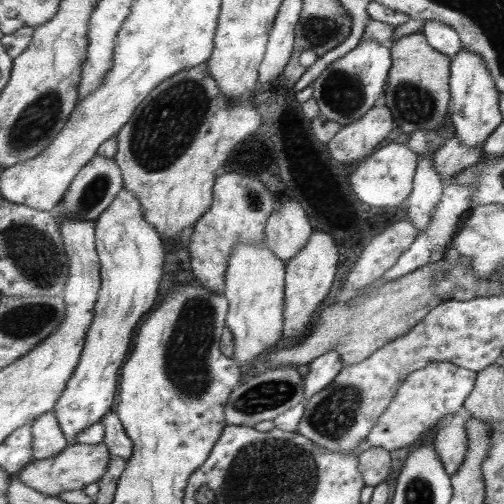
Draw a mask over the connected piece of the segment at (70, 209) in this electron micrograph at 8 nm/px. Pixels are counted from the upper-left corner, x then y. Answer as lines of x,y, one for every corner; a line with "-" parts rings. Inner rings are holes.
102,155
95,156
95,160
89,162
71,184
71,189
67,196
63,198
56,212
57,219
66,218
72,220
82,220
82,222
96,222
100,216
110,208
125,189
125,178
123,170
116,159

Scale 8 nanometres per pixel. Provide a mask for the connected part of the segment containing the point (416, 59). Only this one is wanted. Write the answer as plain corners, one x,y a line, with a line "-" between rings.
421,32
407,34
391,45
391,67
385,84
386,106
403,135
415,130
433,132
442,126
444,116
449,112
451,58
434,50

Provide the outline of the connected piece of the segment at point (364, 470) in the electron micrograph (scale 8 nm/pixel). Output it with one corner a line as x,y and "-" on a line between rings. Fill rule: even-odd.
374,446
358,454
358,470
365,486
376,487
390,472
390,451

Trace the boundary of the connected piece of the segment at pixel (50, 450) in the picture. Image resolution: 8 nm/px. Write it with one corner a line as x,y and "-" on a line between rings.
55,412
44,413
33,424
33,449
36,459
57,457
70,446

